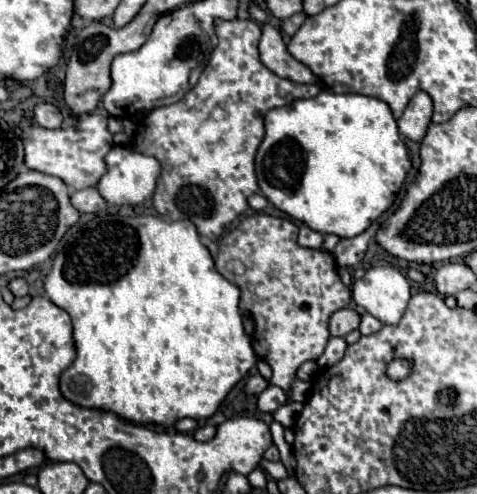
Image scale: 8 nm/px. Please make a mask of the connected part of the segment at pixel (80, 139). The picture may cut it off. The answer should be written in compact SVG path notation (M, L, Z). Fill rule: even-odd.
M99 114L81 116L75 126L65 130L63 128L47 130L23 120L21 130L23 130L23 146L25 146L25 164L31 170L57 176L73 190L97 186L101 176L105 176L107 172L105 156L113 148L113 134L107 130L105 116Z

